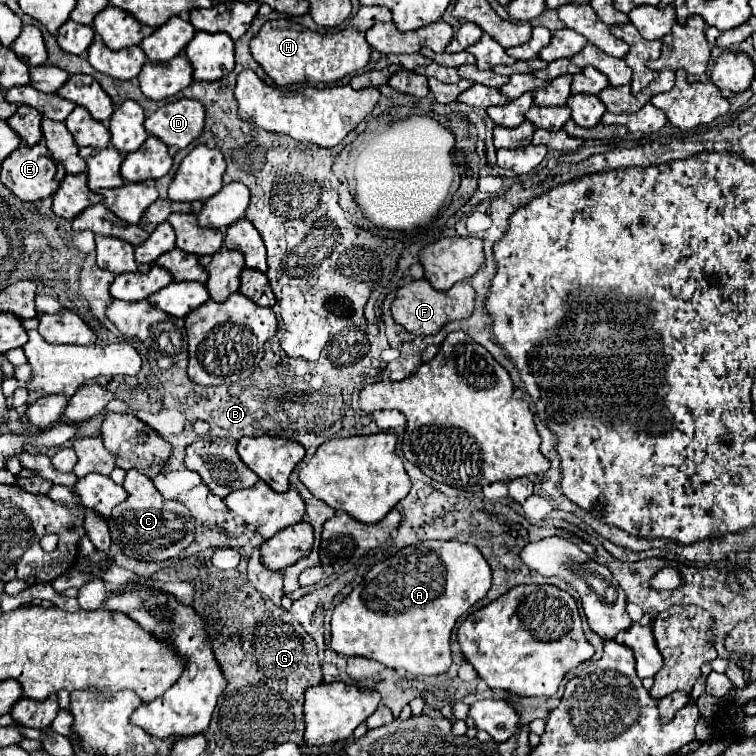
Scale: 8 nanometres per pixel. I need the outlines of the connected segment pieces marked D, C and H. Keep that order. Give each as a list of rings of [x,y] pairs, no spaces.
[[[180,98],[150,114],[144,126],[148,134],[160,138],[166,146],[186,148],[204,128],[204,106],[198,100]]]
[[[130,470],[124,478],[124,490],[128,498],[112,510],[108,520],[112,542],[120,546],[120,550],[136,560],[146,562],[162,562],[178,556],[186,546],[194,540],[194,518],[190,510],[178,500],[166,500],[144,474]]]
[[[362,6],[344,30],[326,34],[312,32],[292,20],[268,20],[250,40],[250,54],[276,86],[332,84],[346,74],[362,70],[370,62],[370,44],[366,42],[364,32],[380,20],[392,20],[390,10],[382,6]]]

